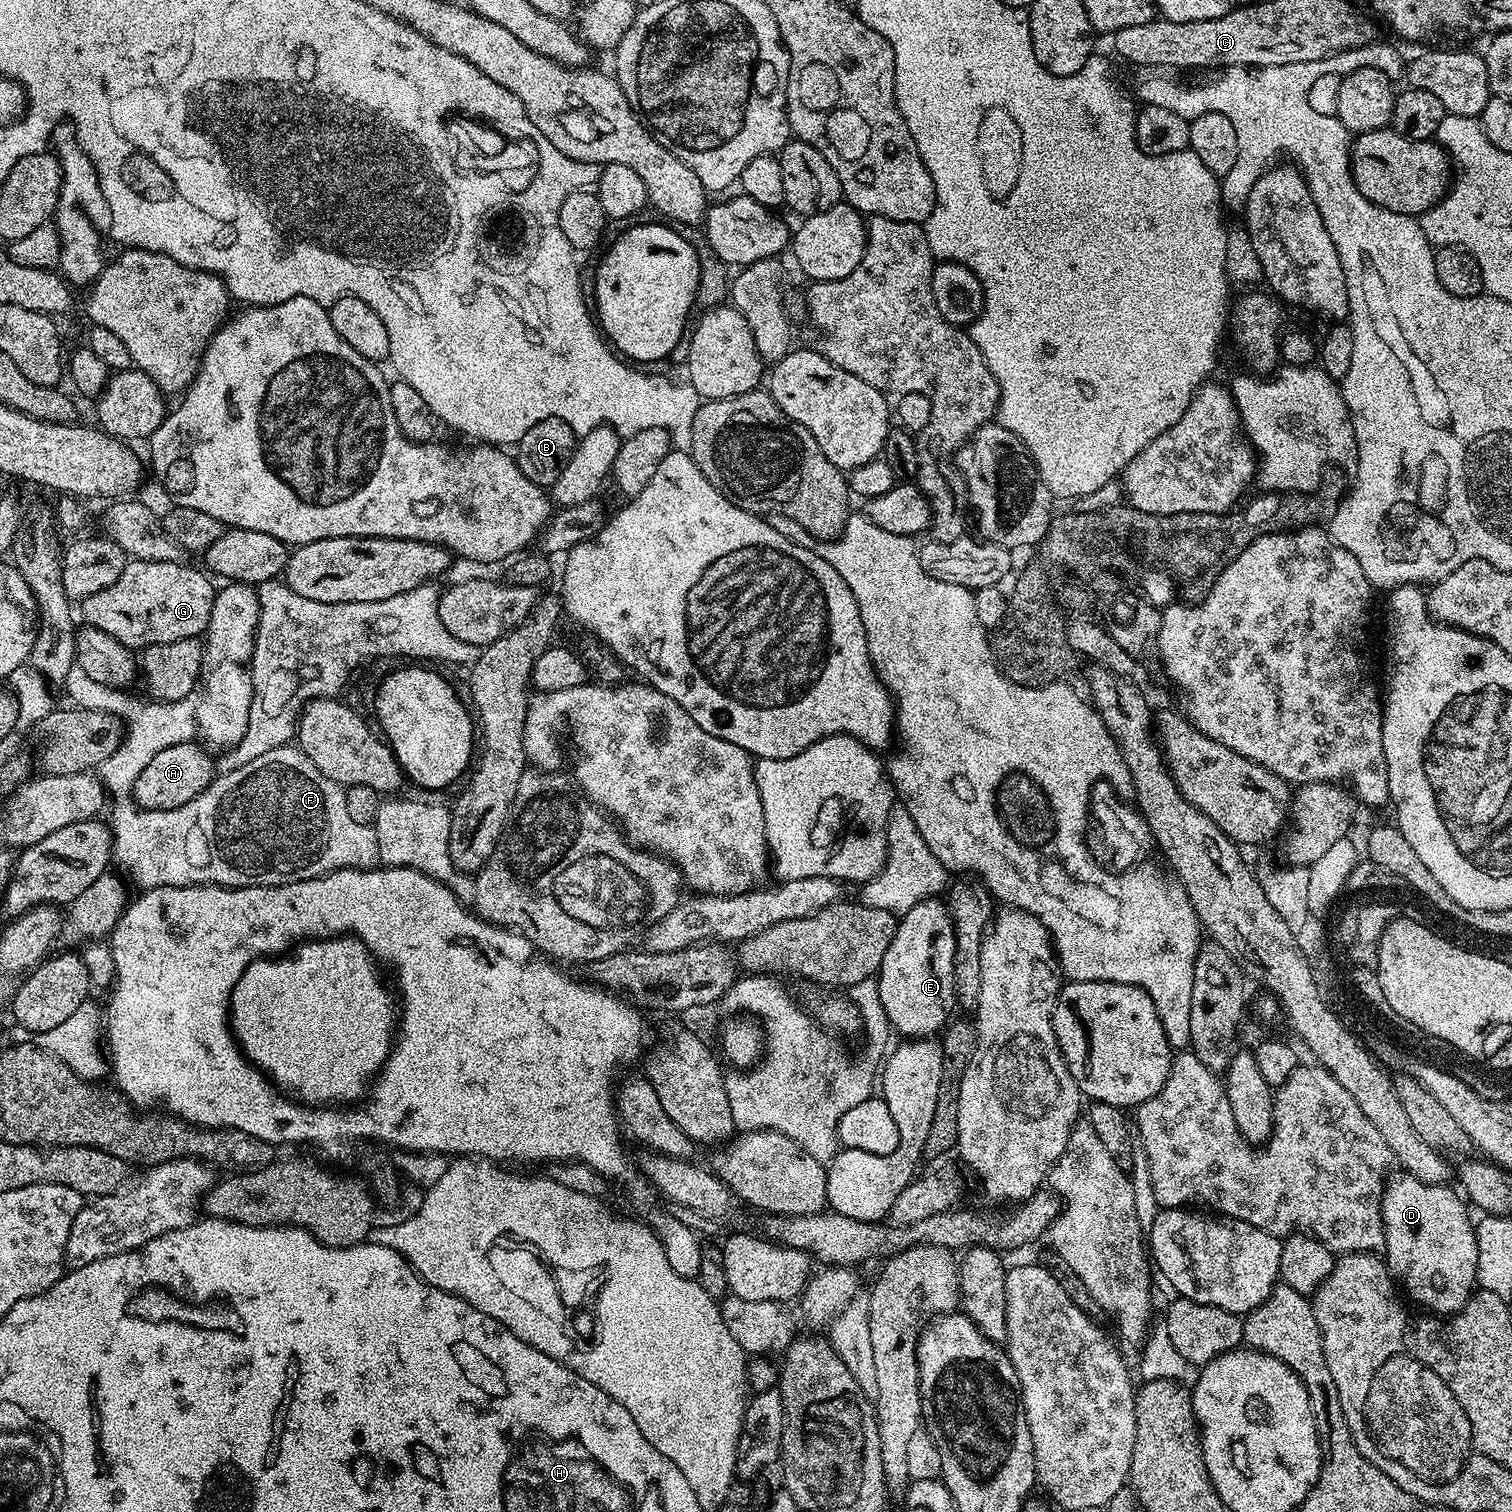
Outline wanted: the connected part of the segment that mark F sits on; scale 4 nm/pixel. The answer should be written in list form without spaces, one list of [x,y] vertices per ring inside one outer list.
[[[285,746],[283,748],[275,748],[269,750],[266,754],[260,755],[253,760],[245,760],[233,772],[224,772],[213,779],[211,786],[206,790],[202,790],[202,794],[198,794],[198,798],[194,798],[190,802],[186,802],[186,806],[178,806],[174,810],[145,810],[148,816],[136,816],[136,812],[116,812],[116,828],[112,831],[112,851],[114,853],[115,863],[121,864],[126,871],[132,875],[131,883],[137,884],[137,889],[147,890],[150,888],[161,888],[162,886],[194,886],[195,884],[217,884],[223,888],[249,888],[250,886],[282,886],[290,882],[298,882],[299,880],[309,880],[310,878],[318,878],[325,876],[328,872],[333,872],[339,868],[374,868],[377,867],[380,855],[378,854],[378,838],[376,837],[376,829],[371,824],[363,824],[362,822],[354,822],[354,818],[350,818],[350,813],[346,811],[346,794],[341,785],[335,784],[330,778],[326,778],[322,774],[322,770],[318,770],[318,766],[314,766],[314,762],[310,762],[310,758],[305,752],[300,751],[296,746]]]

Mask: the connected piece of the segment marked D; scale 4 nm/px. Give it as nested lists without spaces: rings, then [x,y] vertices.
[[[1407,1174],[1399,1175],[1393,1175],[1385,1183],[1382,1198],[1384,1222],[1382,1252],[1386,1257],[1388,1270],[1406,1296],[1408,1291],[1407,1299],[1413,1305],[1421,1304],[1424,1307],[1421,1309],[1440,1316],[1451,1316],[1461,1312],[1477,1287],[1478,1242],[1473,1217],[1468,1217],[1469,1205],[1465,1203],[1461,1193],[1455,1187],[1452,1189],[1452,1186],[1445,1184],[1427,1184]]]

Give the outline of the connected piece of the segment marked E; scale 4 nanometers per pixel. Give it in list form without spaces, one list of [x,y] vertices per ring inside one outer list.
[[[933,898],[931,900],[923,900],[918,902],[918,906],[914,906],[909,912],[903,913],[899,917],[896,929],[894,930],[894,938],[890,942],[889,948],[886,950],[886,958],[882,958],[880,963],[880,971],[875,977],[876,985],[878,986],[878,994],[882,998],[882,1010],[886,1010],[886,1018],[889,1025],[893,1029],[896,1028],[901,1032],[904,1038],[928,1038],[933,1034],[939,1033],[941,1029],[949,1023],[950,1017],[953,1015],[952,1008],[957,1007],[956,1002],[956,979],[954,978],[954,922],[952,916],[948,912],[948,905],[943,899]]]

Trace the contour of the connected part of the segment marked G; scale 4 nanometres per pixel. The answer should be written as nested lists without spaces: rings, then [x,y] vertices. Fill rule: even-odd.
[[[129,559],[114,586],[90,594],[90,598],[79,605],[79,615],[80,612],[84,615],[83,623],[89,628],[106,630],[110,638],[118,638],[118,642],[133,650],[143,650],[152,644],[178,642],[182,638],[194,640],[203,637],[208,631],[217,589],[212,588],[203,571],[200,573],[184,563]]]

